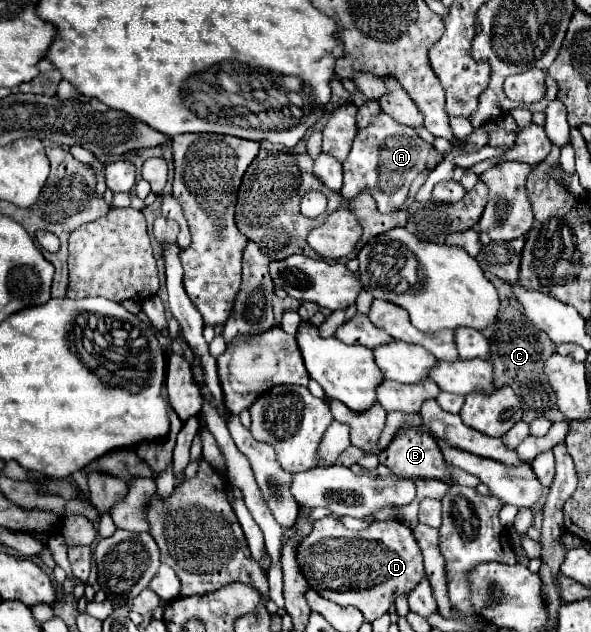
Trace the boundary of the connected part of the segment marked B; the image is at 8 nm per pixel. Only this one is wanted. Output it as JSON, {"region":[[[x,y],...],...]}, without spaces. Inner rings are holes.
{"region":[[[422,427],[400,433],[392,445],[378,455],[378,459],[400,477],[432,477],[452,483],[452,473],[448,471],[436,441]]]}

